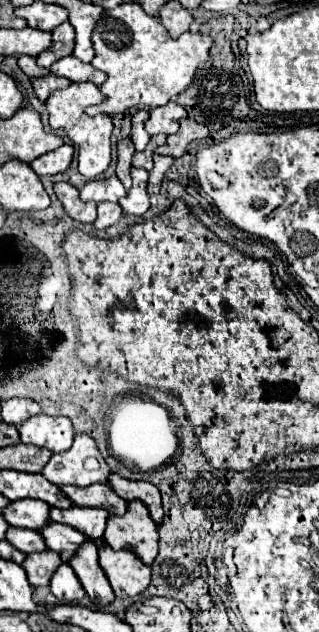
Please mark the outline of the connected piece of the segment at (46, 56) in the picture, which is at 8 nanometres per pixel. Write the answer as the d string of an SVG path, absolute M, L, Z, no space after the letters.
M68 21L58 25L52 31L52 45L44 53L38 55L36 63L40 67L50 67L58 59L62 59L66 55L72 55L72 51L74 51L74 37L76 37L76 31L74 31L72 25L68 25Z

